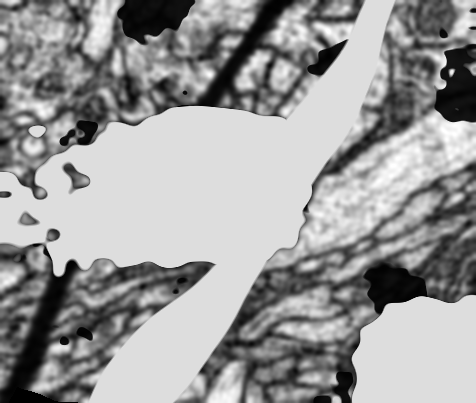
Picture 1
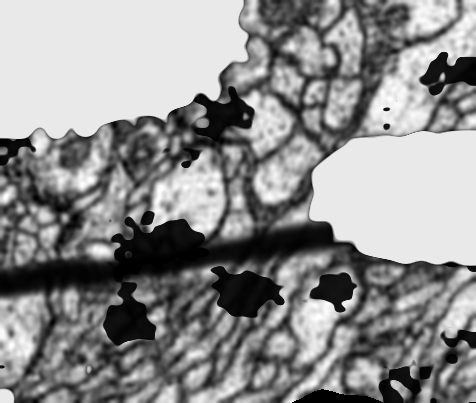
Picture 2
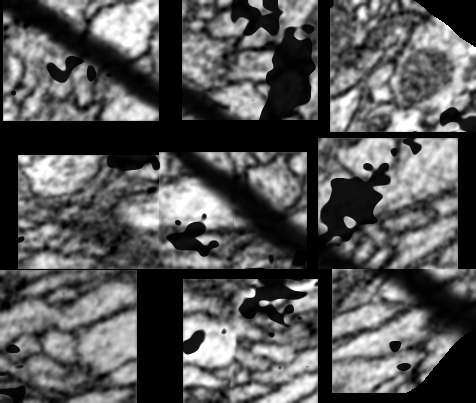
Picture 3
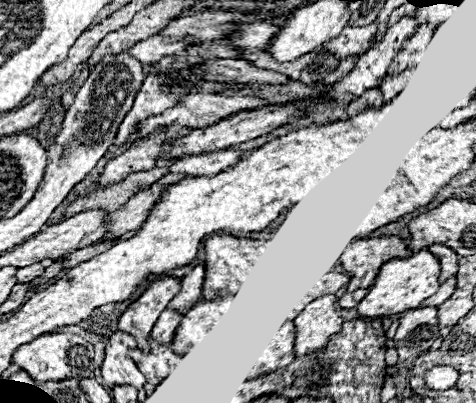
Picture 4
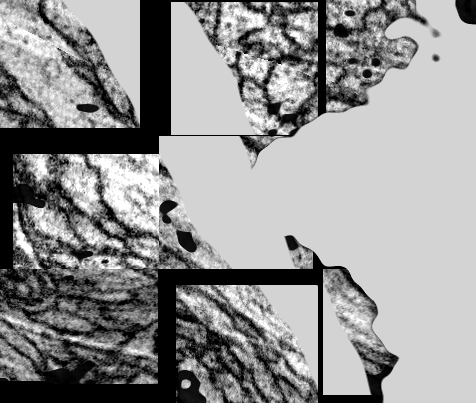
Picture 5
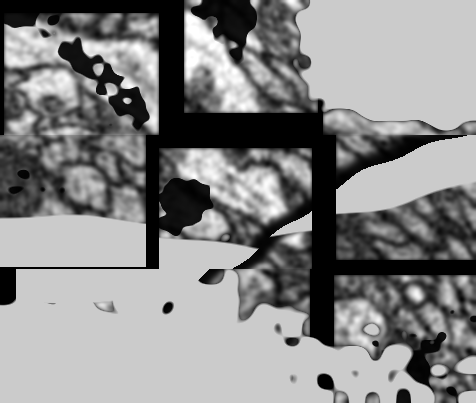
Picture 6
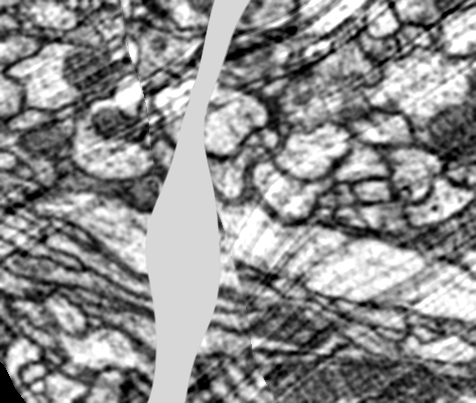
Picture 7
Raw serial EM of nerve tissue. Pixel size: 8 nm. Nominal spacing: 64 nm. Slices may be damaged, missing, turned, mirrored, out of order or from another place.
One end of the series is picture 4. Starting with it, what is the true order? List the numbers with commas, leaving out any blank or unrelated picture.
4, 5, 1, 7, 2, 3, 6

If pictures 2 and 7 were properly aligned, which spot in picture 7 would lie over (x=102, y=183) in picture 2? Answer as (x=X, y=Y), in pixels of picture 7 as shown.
(x=179, y=34)

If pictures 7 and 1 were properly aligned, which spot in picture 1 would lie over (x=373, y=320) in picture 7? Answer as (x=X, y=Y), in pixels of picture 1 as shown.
(x=424, y=212)

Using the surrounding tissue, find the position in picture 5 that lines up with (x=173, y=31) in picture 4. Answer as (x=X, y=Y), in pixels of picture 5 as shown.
(x=92, y=341)

